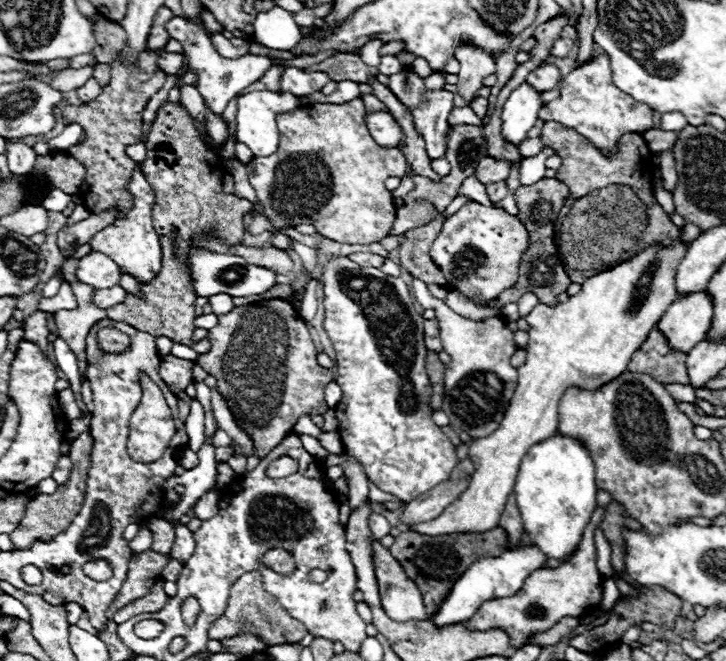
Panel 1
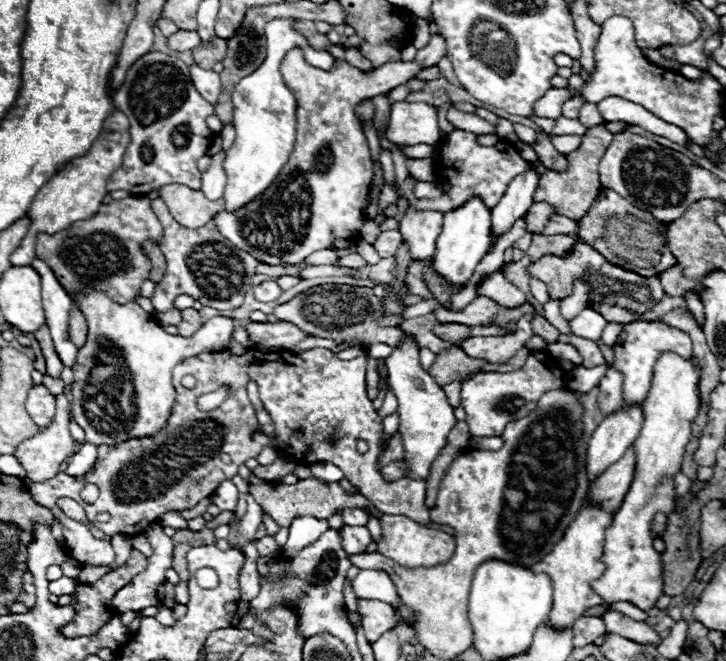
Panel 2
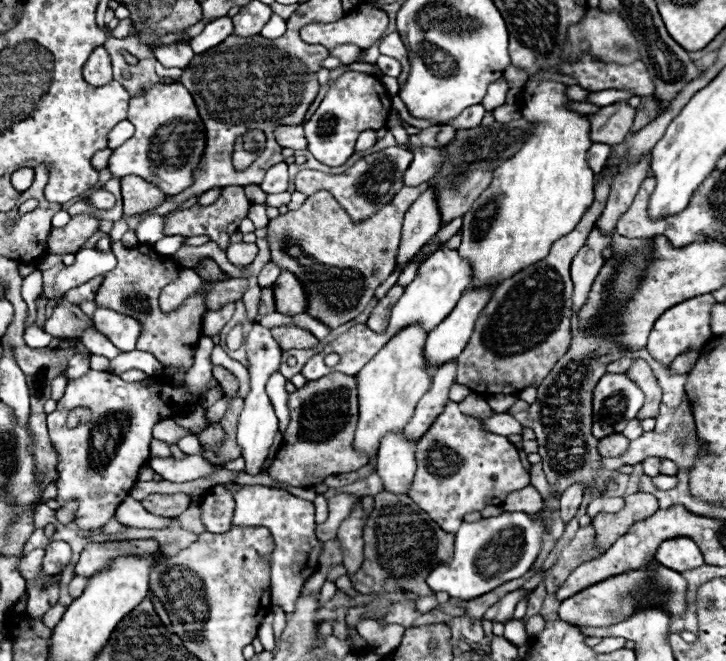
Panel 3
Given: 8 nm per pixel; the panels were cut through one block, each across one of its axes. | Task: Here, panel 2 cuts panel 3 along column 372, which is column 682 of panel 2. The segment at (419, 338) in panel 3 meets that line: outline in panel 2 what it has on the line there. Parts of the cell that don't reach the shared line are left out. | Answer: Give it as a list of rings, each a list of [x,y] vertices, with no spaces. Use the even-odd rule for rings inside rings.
[[[664,352],[658,362],[656,362],[656,370],[654,370],[654,380],[650,386],[650,392],[642,404],[644,412],[646,412],[646,420],[642,422],[642,432],[638,434],[638,440],[634,442],[636,448],[636,472],[634,472],[634,480],[632,486],[622,502],[622,506],[618,508],[616,516],[614,516],[614,524],[606,530],[606,538],[604,538],[604,554],[602,554],[602,562],[606,564],[604,574],[592,582],[594,592],[598,592],[604,600],[610,602],[630,602],[636,608],[642,608],[644,612],[648,612],[650,608],[654,608],[656,600],[662,596],[662,564],[660,564],[660,552],[656,552],[652,548],[652,536],[650,536],[650,522],[654,518],[656,512],[668,512],[674,508],[674,474],[680,470],[680,462],[682,462],[682,454],[686,450],[686,444],[692,436],[692,420],[698,414],[698,378],[700,378],[700,370],[696,368],[694,360],[684,360],[682,356],[674,354],[674,352]]]

